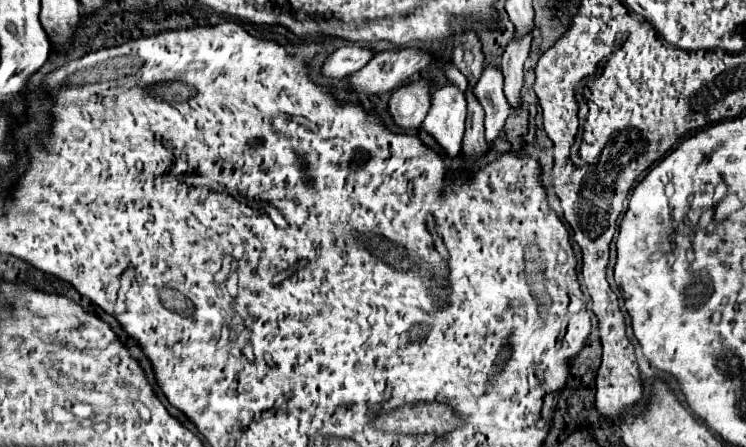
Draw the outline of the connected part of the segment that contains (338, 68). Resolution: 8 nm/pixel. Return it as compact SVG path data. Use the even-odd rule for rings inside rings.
M348 44L338 50L334 50L328 58L322 62L322 76L326 78L344 78L354 72L358 72L362 66L368 64L372 58L372 52L366 48L360 48L358 44Z

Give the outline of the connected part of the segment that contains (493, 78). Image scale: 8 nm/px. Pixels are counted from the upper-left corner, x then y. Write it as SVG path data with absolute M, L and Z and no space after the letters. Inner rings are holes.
M488 66L474 86L474 96L484 108L486 142L488 146L492 146L494 140L500 136L504 122L510 114L510 104L502 90L502 72Z

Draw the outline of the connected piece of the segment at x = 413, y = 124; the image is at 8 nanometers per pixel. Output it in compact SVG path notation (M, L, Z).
M418 80L408 86L400 86L392 92L388 102L388 114L392 116L394 124L412 130L420 128L426 114L430 110L430 88L426 82Z

